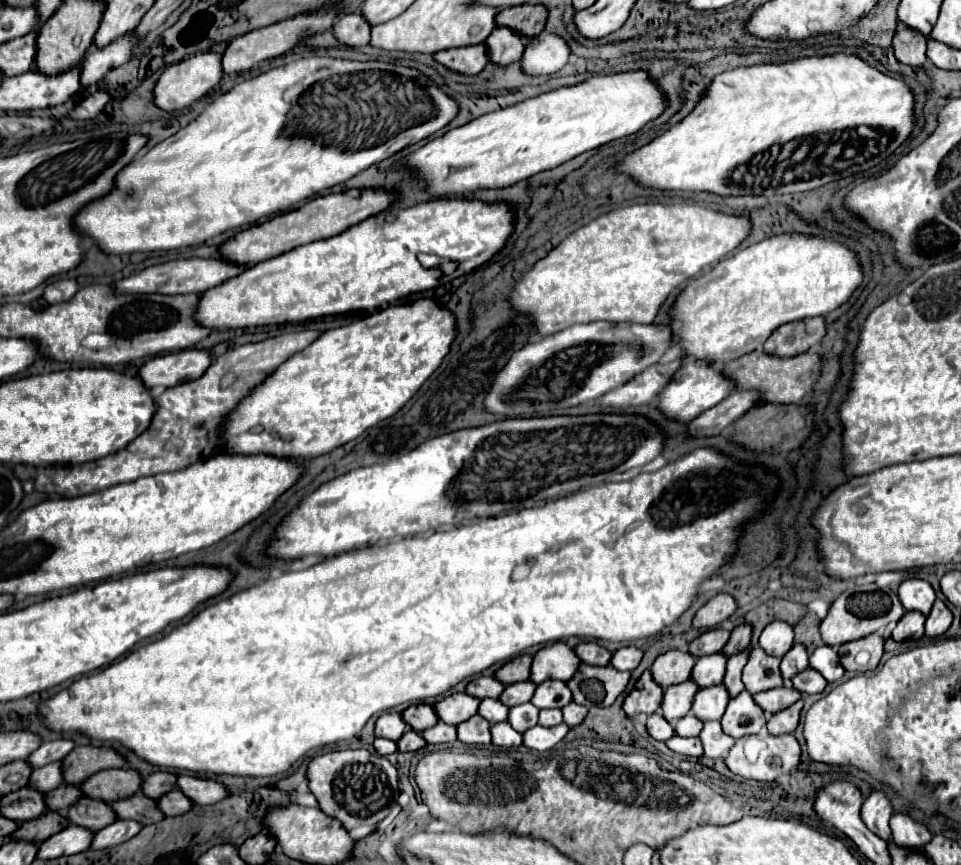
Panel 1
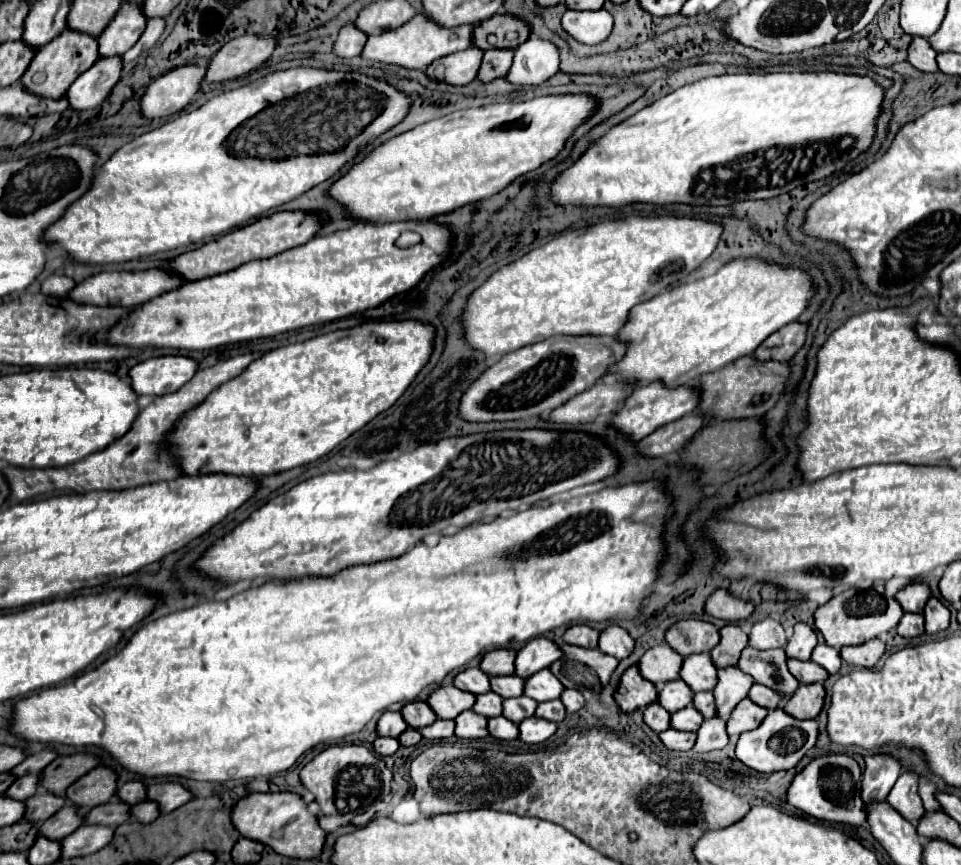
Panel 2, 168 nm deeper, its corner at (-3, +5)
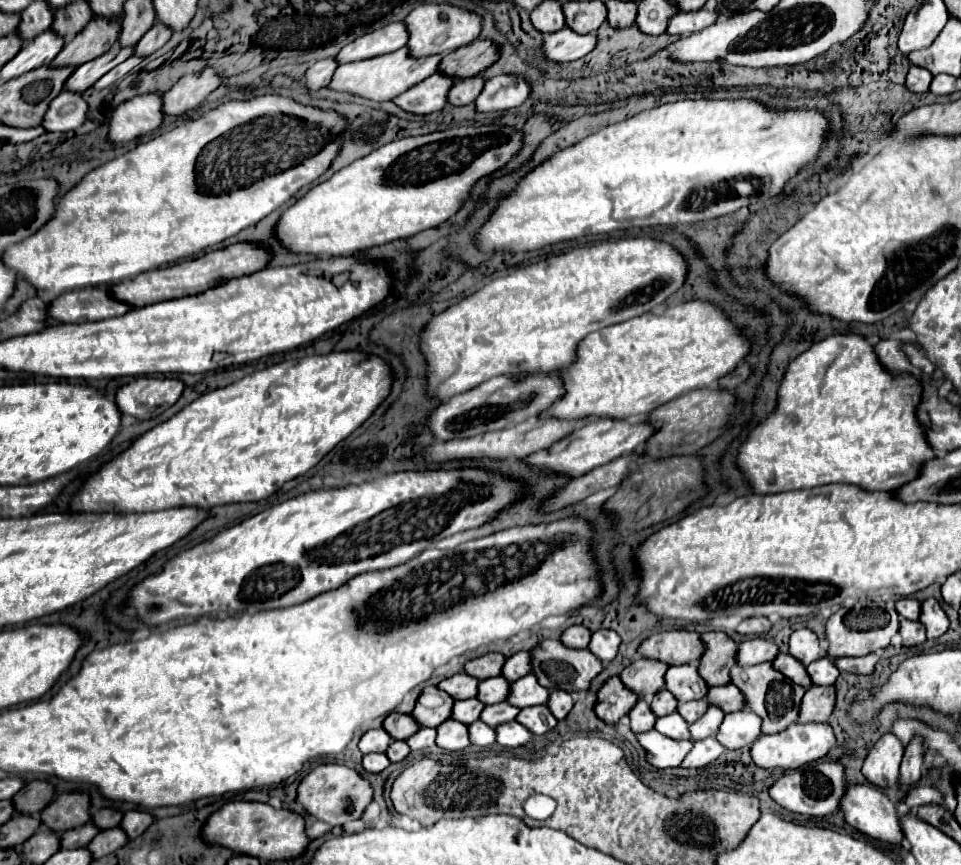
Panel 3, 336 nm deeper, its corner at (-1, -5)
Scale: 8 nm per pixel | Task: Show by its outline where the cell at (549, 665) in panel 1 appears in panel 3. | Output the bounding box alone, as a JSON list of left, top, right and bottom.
[503,652,533,682]

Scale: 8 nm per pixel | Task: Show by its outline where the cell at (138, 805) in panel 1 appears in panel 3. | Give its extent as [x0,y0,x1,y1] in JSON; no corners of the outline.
[61,822,99,848]

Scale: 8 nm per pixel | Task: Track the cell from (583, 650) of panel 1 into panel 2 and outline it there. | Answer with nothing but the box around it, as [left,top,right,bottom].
[563,624,599,648]

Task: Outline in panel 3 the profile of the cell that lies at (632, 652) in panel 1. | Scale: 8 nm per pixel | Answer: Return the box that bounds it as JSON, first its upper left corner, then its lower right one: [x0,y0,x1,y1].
[589,630,621,666]

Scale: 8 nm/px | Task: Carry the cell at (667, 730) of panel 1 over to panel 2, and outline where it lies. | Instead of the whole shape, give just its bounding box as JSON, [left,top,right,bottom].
[643,702,671,732]

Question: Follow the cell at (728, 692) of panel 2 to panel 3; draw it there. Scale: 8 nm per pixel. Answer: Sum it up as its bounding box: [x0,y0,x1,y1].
[689,704,725,740]

